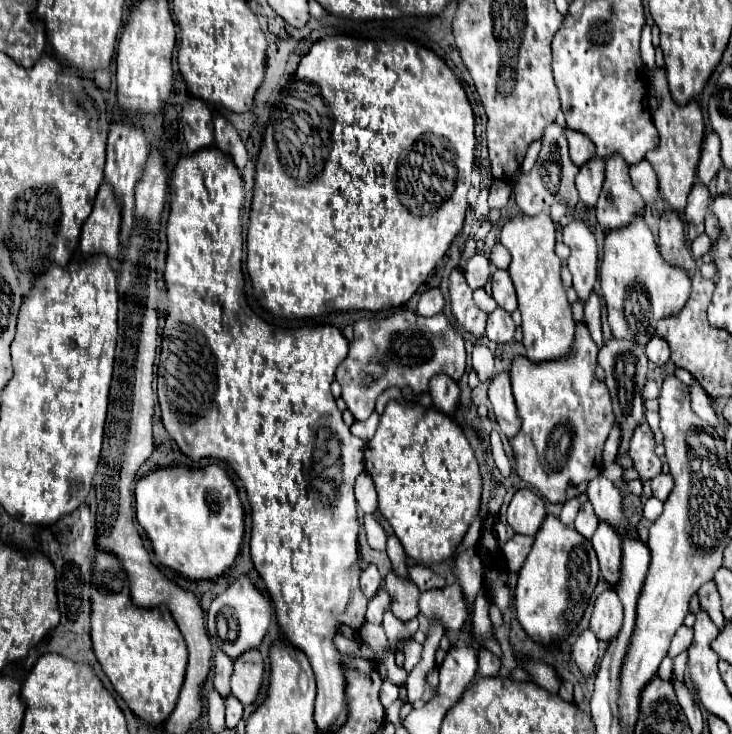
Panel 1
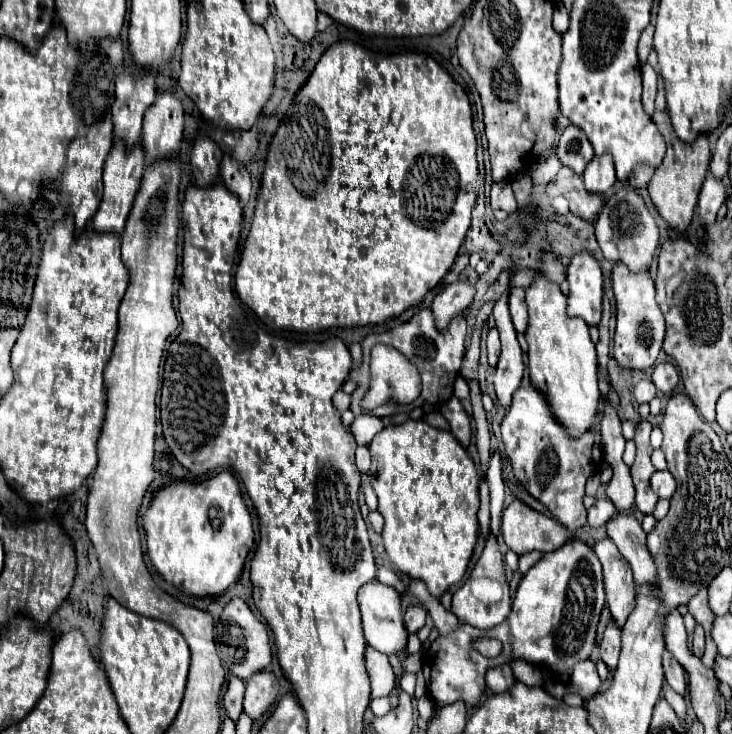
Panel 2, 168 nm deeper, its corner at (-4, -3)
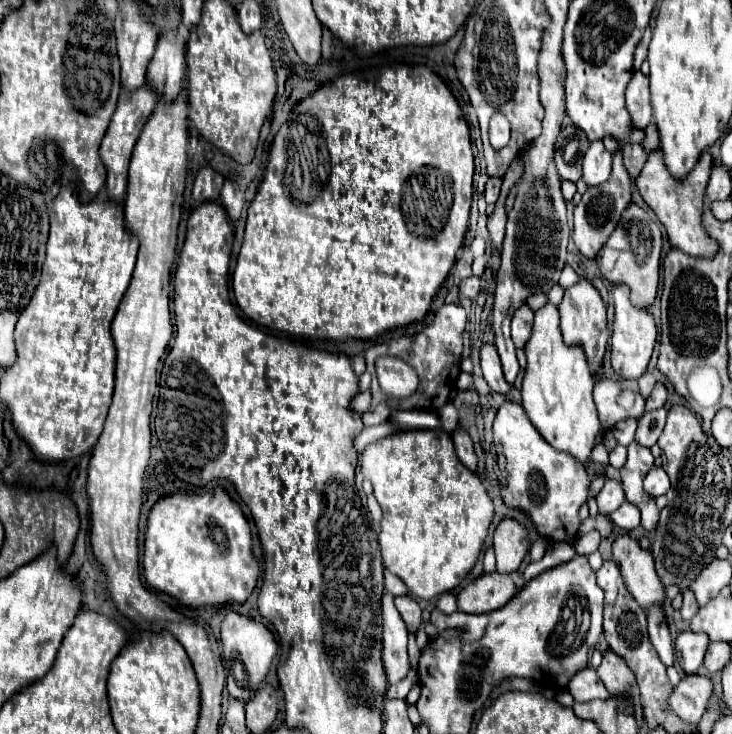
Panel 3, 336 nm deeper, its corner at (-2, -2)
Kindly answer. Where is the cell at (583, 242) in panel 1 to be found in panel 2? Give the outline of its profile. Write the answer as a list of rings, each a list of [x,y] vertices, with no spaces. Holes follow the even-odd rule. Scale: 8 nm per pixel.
[[[589,250],[571,256],[571,262],[567,266],[567,280],[571,286],[567,314],[583,318],[587,324],[599,324],[603,272],[597,258]]]

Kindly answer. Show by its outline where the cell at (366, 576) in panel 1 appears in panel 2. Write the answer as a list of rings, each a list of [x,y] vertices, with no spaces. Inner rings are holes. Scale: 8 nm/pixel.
[[[373,580],[371,584],[367,582],[365,586],[361,586],[357,600],[361,606],[361,614],[363,614],[363,634],[365,634],[367,644],[371,644],[375,650],[379,650],[383,654],[397,654],[399,650],[405,650],[407,632],[403,626],[401,600],[399,600],[397,590],[379,580]]]

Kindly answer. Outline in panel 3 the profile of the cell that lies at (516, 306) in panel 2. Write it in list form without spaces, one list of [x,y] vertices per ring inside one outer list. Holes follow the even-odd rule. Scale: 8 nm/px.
[[[521,305],[511,319],[511,339],[517,349],[523,349],[525,343],[529,341],[531,327],[533,327],[533,311],[527,305]]]

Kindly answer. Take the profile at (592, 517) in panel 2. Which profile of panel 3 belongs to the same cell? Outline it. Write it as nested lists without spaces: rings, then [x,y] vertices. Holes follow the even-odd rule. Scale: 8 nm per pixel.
[[[607,479],[605,487],[601,489],[601,493],[597,495],[597,505],[601,513],[613,513],[621,503],[625,501],[625,493],[621,487],[619,479]]]

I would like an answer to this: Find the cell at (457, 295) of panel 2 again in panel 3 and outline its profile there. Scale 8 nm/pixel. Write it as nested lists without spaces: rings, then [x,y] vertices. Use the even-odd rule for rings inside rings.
[[[477,277],[463,279],[463,281],[459,283],[459,291],[461,291],[465,297],[469,297],[469,299],[475,299],[475,297],[479,295],[479,291],[481,291],[481,281],[479,281]]]

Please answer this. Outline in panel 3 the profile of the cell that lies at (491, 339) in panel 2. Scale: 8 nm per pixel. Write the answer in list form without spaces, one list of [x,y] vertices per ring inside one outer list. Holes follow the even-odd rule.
[[[483,345],[481,347],[481,369],[483,369],[483,377],[487,381],[487,385],[501,395],[507,395],[511,391],[511,385],[505,381],[503,371],[501,371],[501,361],[499,361],[499,353],[493,345]]]

